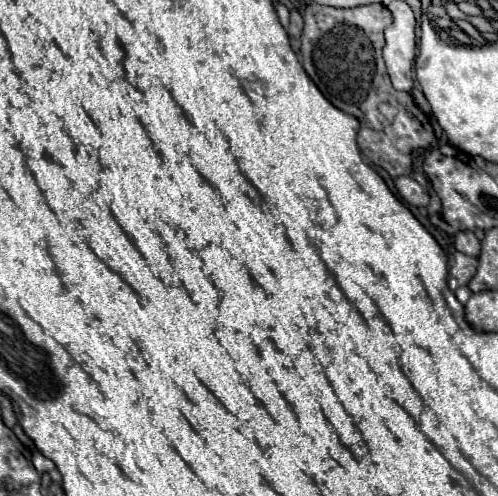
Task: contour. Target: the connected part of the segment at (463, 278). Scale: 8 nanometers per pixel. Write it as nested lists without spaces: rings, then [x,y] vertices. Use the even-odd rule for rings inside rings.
[[[454,253],[454,263],[449,269],[448,288],[452,291],[461,285],[468,285],[478,267],[476,257],[468,257],[464,253]]]

